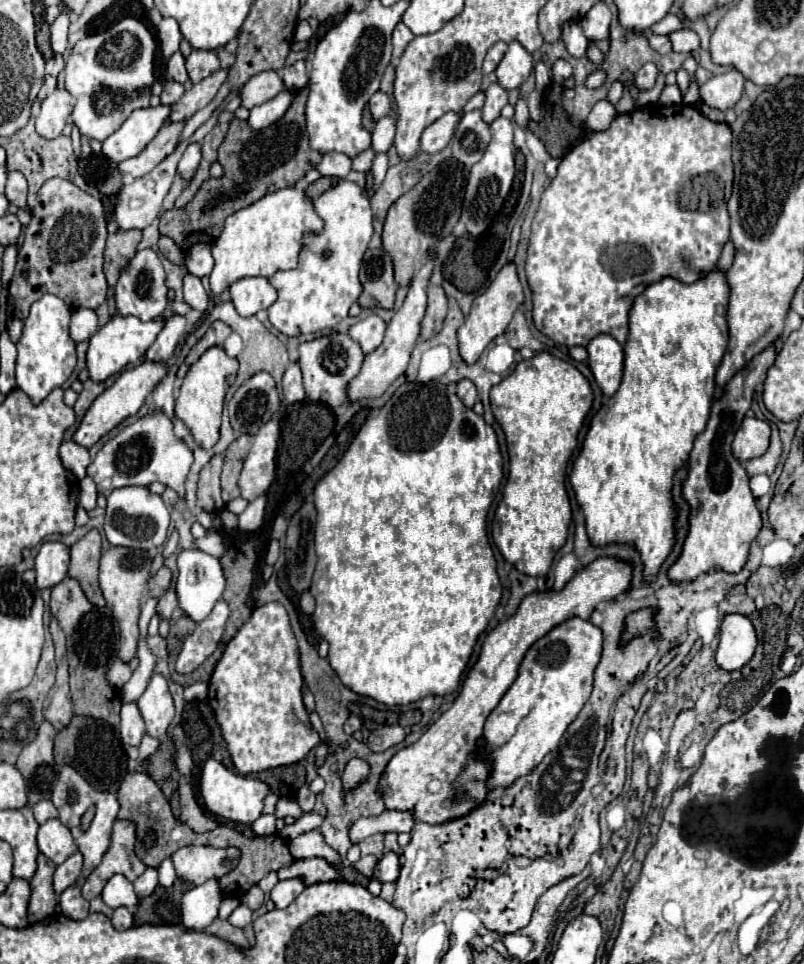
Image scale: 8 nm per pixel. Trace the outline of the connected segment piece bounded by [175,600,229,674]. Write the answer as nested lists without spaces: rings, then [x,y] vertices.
[[[219,600],[215,604],[215,608],[211,610],[211,614],[203,622],[197,624],[193,634],[189,634],[189,638],[185,640],[181,654],[177,656],[175,670],[179,674],[193,672],[215,652],[215,648],[223,636],[227,616],[229,616],[229,606],[225,600]]]

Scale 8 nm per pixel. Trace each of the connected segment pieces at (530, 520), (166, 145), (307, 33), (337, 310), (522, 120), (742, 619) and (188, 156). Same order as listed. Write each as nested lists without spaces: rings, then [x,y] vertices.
[[[539,352],[531,360],[521,360],[511,376],[491,388],[491,406],[495,420],[501,424],[507,436],[509,452],[509,478],[503,490],[503,500],[493,518],[493,540],[507,562],[511,562],[521,574],[545,576],[551,568],[555,552],[565,544],[571,524],[571,504],[565,490],[567,462],[577,446],[577,434],[591,408],[593,392],[587,378],[571,364]]]
[[[183,120],[165,122],[163,128],[157,132],[157,136],[149,142],[149,146],[137,158],[129,158],[119,164],[121,174],[131,174],[131,176],[139,178],[139,176],[145,176],[147,172],[151,172],[167,154],[171,154],[175,150],[183,126],[185,126]]]
[[[301,20],[301,22],[297,24],[297,28],[295,28],[295,40],[297,40],[297,42],[307,42],[311,36],[313,36],[313,30],[311,30],[309,22]]]
[[[341,180],[317,200],[313,210],[323,220],[321,232],[303,234],[299,250],[299,264],[293,270],[275,272],[269,284],[277,290],[279,298],[269,306],[269,322],[285,336],[313,334],[339,324],[349,314],[349,306],[361,296],[359,268],[363,254],[373,234],[369,196],[359,184]]]
[[[521,96],[517,106],[515,106],[515,122],[521,128],[527,128],[527,120],[529,120],[529,110],[527,110],[527,100]]]
[[[725,614],[719,628],[715,662],[727,672],[741,670],[751,662],[757,648],[757,632],[745,614]]]
[[[195,142],[195,144],[189,144],[183,158],[179,160],[179,174],[181,178],[185,178],[187,182],[193,180],[197,168],[199,168],[199,162],[201,162],[201,144]]]

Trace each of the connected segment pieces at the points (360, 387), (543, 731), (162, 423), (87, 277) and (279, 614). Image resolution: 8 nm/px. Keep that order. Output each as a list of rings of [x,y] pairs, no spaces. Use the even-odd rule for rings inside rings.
[[[429,252],[429,260],[421,266],[421,270],[415,274],[415,278],[409,284],[409,292],[405,296],[403,306],[395,312],[395,316],[387,324],[383,344],[377,350],[369,352],[365,356],[359,374],[347,384],[345,392],[347,392],[349,402],[357,402],[357,400],[363,400],[363,398],[379,398],[391,386],[391,382],[405,372],[405,368],[409,364],[409,356],[411,356],[411,352],[413,352],[413,348],[417,344],[417,336],[420,334],[421,322],[425,315],[425,306],[427,306],[425,288],[429,284],[431,270],[433,270],[433,254]]]
[[[577,616],[557,624],[549,634],[539,638],[527,650],[515,682],[509,686],[497,708],[489,714],[485,722],[485,732],[477,740],[477,758],[489,764],[489,778],[487,778],[489,792],[495,792],[497,788],[513,786],[513,782],[519,776],[533,772],[535,766],[557,746],[567,726],[575,720],[583,704],[589,700],[593,688],[593,674],[601,660],[601,652],[603,652],[603,632],[589,620]]]
[[[153,412],[125,426],[115,438],[105,442],[95,460],[89,464],[87,476],[95,480],[97,492],[103,496],[109,496],[113,490],[123,486],[147,486],[151,482],[161,482],[173,488],[179,498],[185,498],[185,478],[189,474],[191,462],[193,454],[185,442],[173,436],[171,420],[161,412]]]
[[[47,180],[37,192],[31,222],[23,230],[23,244],[17,254],[15,274],[7,288],[7,316],[25,320],[29,306],[47,292],[63,298],[71,310],[95,310],[101,306],[109,290],[103,274],[105,238],[107,222],[101,200],[83,192],[69,180]]]
[[[269,602],[257,608],[251,618],[239,628],[239,632],[229,640],[209,680],[209,704],[219,722],[221,736],[227,742],[233,766],[239,774],[257,774],[269,768],[301,762],[311,752],[311,748],[319,744],[319,736],[313,730],[309,714],[303,706],[301,686],[301,654],[289,626],[287,610],[279,602]]]

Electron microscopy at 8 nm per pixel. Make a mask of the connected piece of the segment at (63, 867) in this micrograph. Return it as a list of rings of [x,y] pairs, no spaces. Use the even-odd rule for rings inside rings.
[[[75,852],[75,854],[69,856],[63,864],[57,866],[57,870],[55,870],[55,874],[53,874],[53,888],[55,888],[55,894],[57,894],[57,896],[79,878],[79,874],[81,874],[81,864],[83,864],[83,856],[81,856],[79,852]]]

